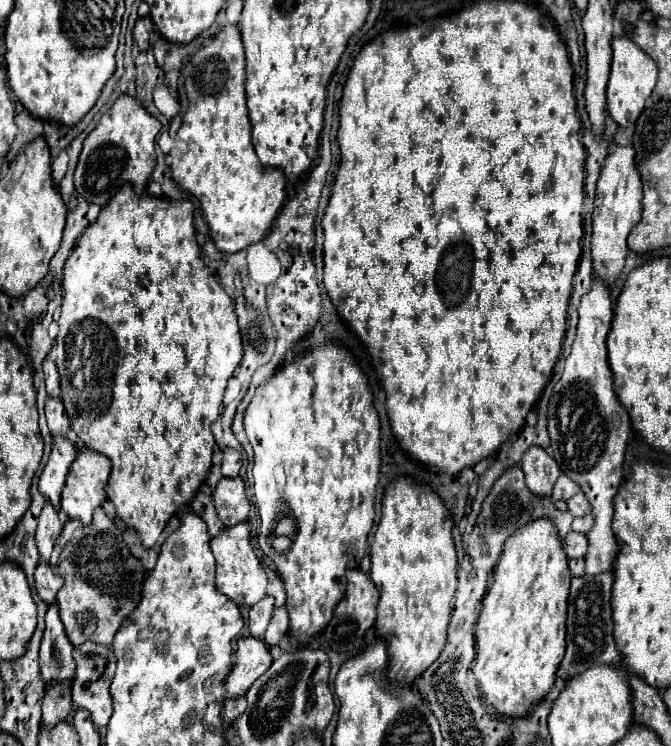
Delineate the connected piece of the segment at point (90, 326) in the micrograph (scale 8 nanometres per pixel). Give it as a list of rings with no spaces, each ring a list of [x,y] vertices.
[[[128,184],[124,186],[112,200],[106,204],[100,212],[100,218],[90,224],[80,238],[78,246],[72,250],[66,266],[64,266],[64,302],[62,302],[62,314],[60,314],[60,332],[56,336],[56,364],[60,372],[60,390],[62,390],[62,402],[66,406],[66,412],[70,416],[70,422],[74,418],[74,432],[78,438],[96,452],[106,454],[112,460],[112,474],[106,486],[108,500],[116,508],[116,516],[132,530],[138,532],[140,542],[144,548],[152,548],[162,534],[168,520],[176,514],[176,510],[184,504],[188,504],[202,482],[206,480],[206,474],[212,466],[212,448],[214,448],[214,436],[212,436],[212,424],[220,416],[222,396],[228,378],[236,370],[236,366],[242,360],[242,340],[238,332],[238,318],[234,312],[234,300],[228,296],[228,292],[220,286],[218,278],[210,272],[210,268],[202,262],[200,250],[196,244],[194,234],[194,218],[192,218],[192,204],[188,200],[174,202],[168,198],[156,198],[150,194],[138,196],[134,188]]]

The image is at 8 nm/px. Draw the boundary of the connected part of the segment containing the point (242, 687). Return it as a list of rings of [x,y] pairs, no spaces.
[[[248,636],[240,638],[236,646],[236,664],[226,680],[226,690],[232,698],[244,696],[248,688],[270,668],[272,656],[264,640]]]

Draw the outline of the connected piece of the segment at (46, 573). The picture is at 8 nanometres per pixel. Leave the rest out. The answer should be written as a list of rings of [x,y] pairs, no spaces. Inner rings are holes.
[[[40,558],[38,564],[36,564],[34,578],[36,578],[36,590],[38,590],[40,598],[44,598],[44,602],[48,602],[48,604],[52,600],[56,600],[56,594],[62,588],[64,578],[58,576],[58,574],[54,574],[50,562],[46,562],[44,558]]]

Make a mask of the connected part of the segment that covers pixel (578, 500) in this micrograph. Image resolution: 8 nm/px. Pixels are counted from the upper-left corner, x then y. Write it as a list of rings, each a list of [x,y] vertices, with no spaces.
[[[576,492],[568,500],[568,510],[572,512],[572,516],[586,516],[586,514],[592,512],[592,506],[588,506],[588,500],[586,500],[584,492]]]

